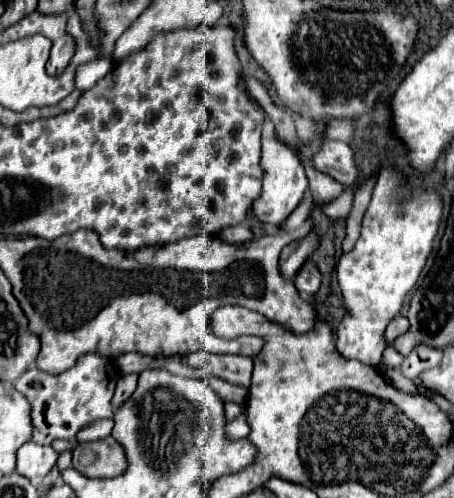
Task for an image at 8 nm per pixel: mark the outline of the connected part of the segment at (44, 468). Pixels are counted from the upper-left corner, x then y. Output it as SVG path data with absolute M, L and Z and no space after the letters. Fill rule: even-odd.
M32 441L24 443L18 449L18 463L16 463L16 473L36 479L36 477L46 477L58 461L58 453L52 447L46 445L36 445Z

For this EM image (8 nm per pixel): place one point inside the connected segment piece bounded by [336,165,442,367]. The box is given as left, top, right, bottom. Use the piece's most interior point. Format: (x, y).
(397, 233)

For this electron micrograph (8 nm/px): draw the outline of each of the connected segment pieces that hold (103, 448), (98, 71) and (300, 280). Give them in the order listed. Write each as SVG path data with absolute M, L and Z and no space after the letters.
M114 439L80 443L72 455L72 467L88 477L118 477L128 469L124 447Z
M108 59L88 61L88 65L82 65L80 69L76 69L76 89L80 89L80 91L92 89L96 85L96 81L102 79L110 71L110 67L112 67L112 63Z
M310 259L304 263L304 269L300 269L300 273L296 273L294 285L300 293L306 293L306 295L314 295L320 289L320 271L316 269L316 265Z

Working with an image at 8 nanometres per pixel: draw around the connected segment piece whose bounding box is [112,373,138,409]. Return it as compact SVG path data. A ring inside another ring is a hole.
M136 373L120 377L118 387L116 387L116 393L114 393L114 397L112 397L112 407L114 407L114 409L118 409L118 407L128 399L128 395L132 395L132 393L136 391L136 381L138 381L138 375L136 375Z

